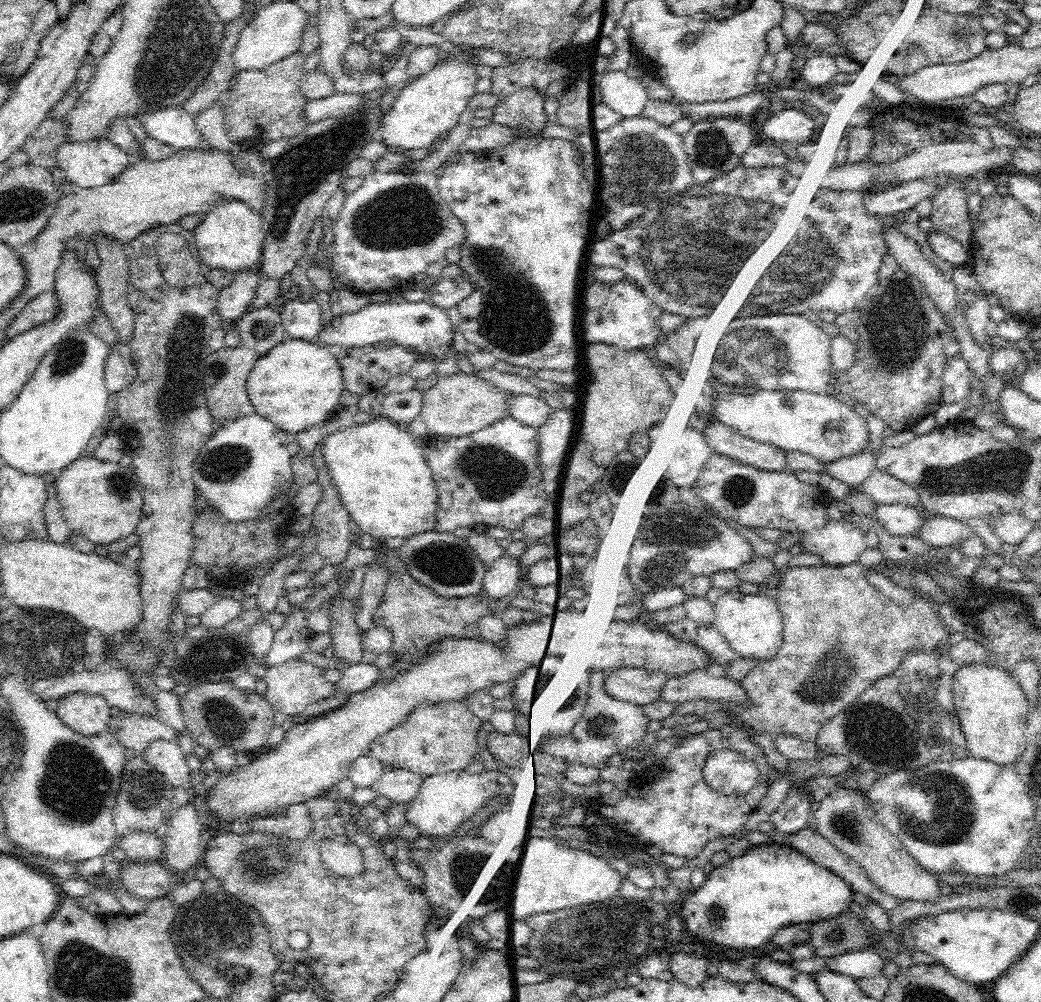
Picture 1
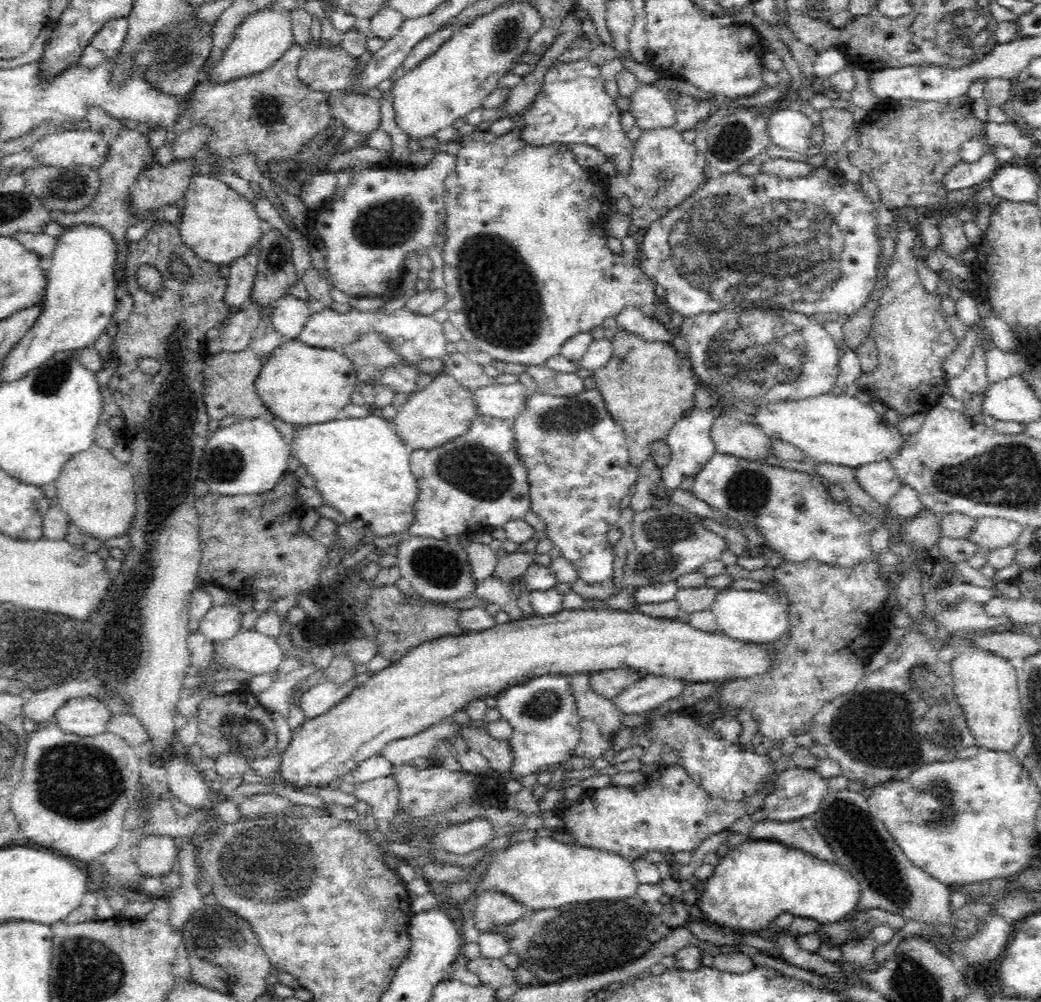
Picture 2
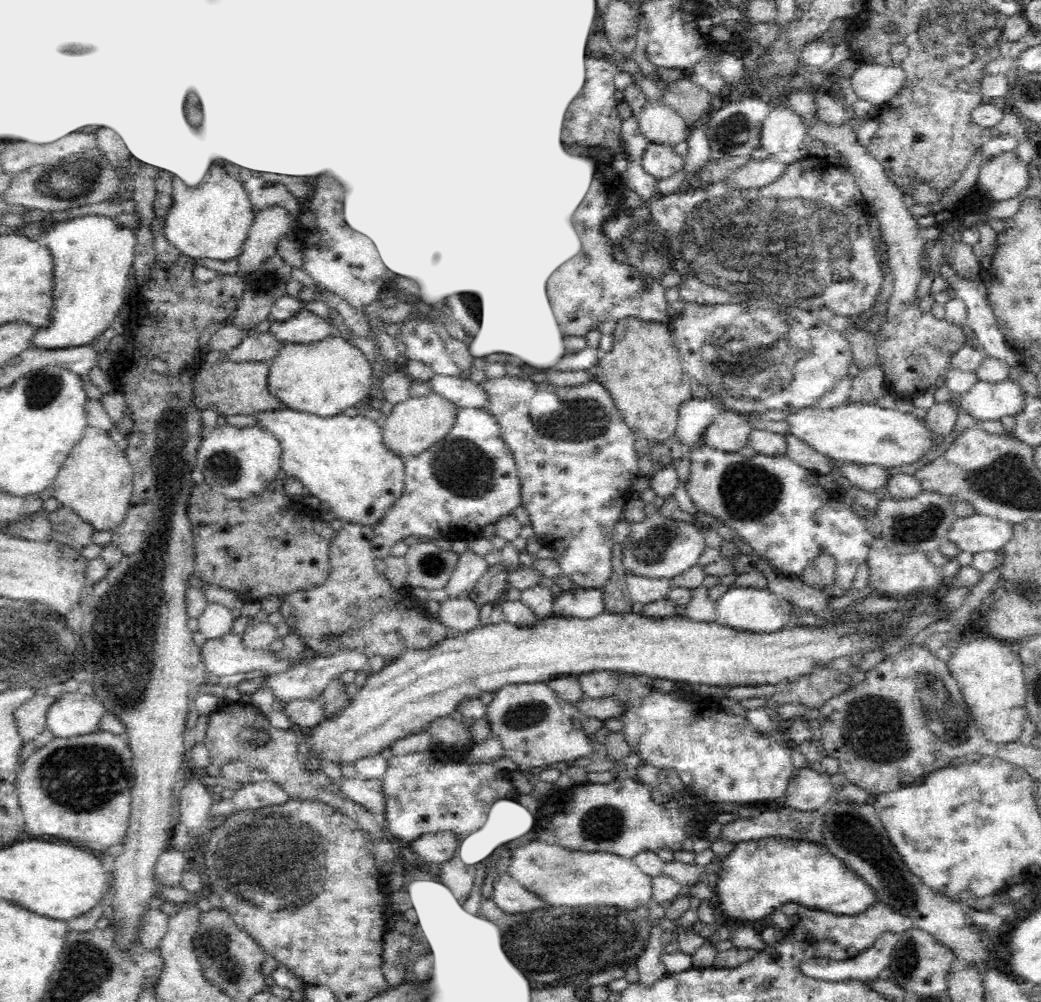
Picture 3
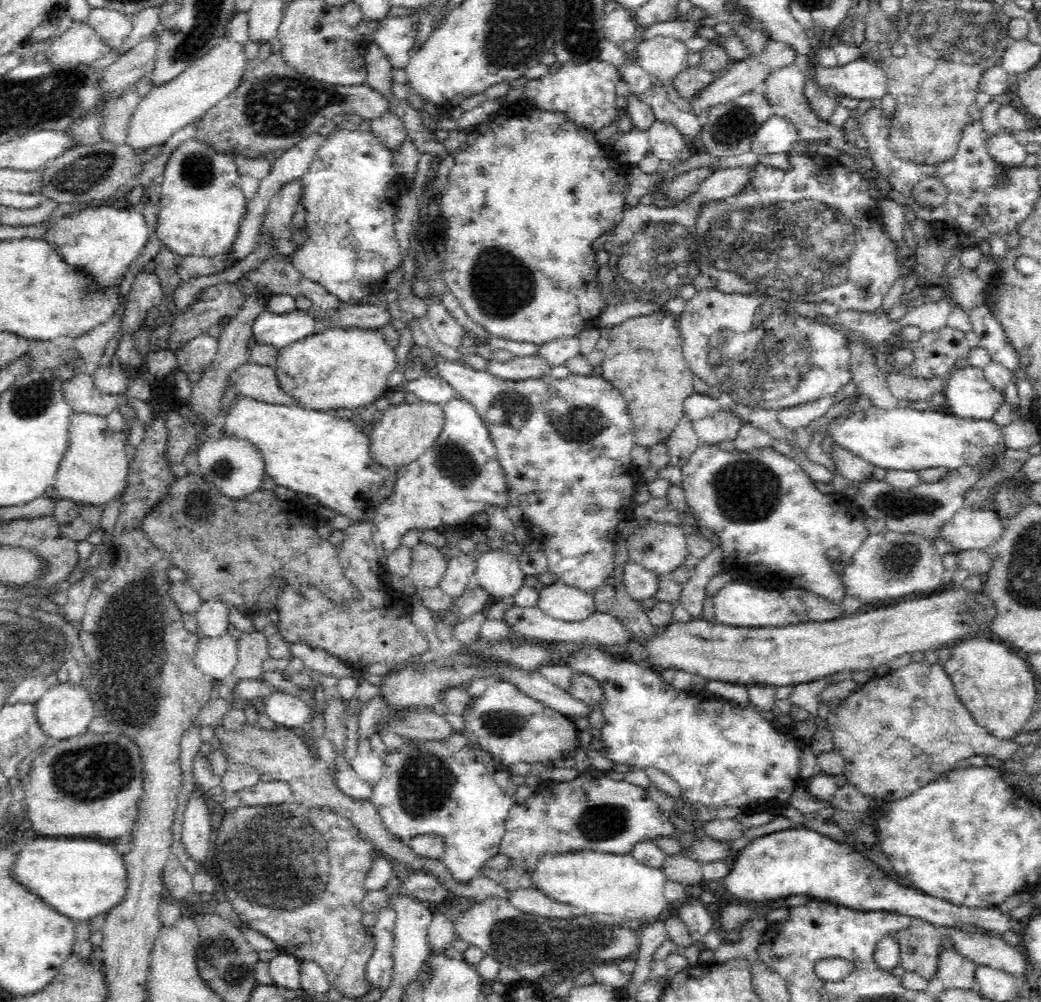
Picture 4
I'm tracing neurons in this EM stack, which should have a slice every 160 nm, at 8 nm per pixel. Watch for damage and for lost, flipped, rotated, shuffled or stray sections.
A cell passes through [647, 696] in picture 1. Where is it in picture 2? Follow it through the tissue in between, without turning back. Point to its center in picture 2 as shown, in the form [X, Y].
[610, 684]

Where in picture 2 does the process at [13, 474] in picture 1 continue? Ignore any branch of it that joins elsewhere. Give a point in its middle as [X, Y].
[2, 503]

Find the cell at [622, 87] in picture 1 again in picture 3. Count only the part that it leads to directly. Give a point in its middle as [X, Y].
[658, 122]

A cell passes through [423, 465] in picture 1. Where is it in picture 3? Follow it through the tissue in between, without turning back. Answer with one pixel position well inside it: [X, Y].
[344, 461]

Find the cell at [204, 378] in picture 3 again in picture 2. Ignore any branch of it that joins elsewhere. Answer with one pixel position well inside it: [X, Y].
[229, 378]

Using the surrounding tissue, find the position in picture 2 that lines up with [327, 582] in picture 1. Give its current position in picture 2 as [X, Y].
[329, 586]

